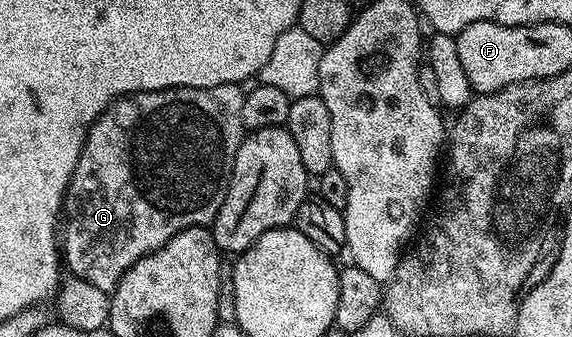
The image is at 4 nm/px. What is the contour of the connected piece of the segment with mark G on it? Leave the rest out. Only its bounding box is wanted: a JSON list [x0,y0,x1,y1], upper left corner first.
[61,83,245,293]

